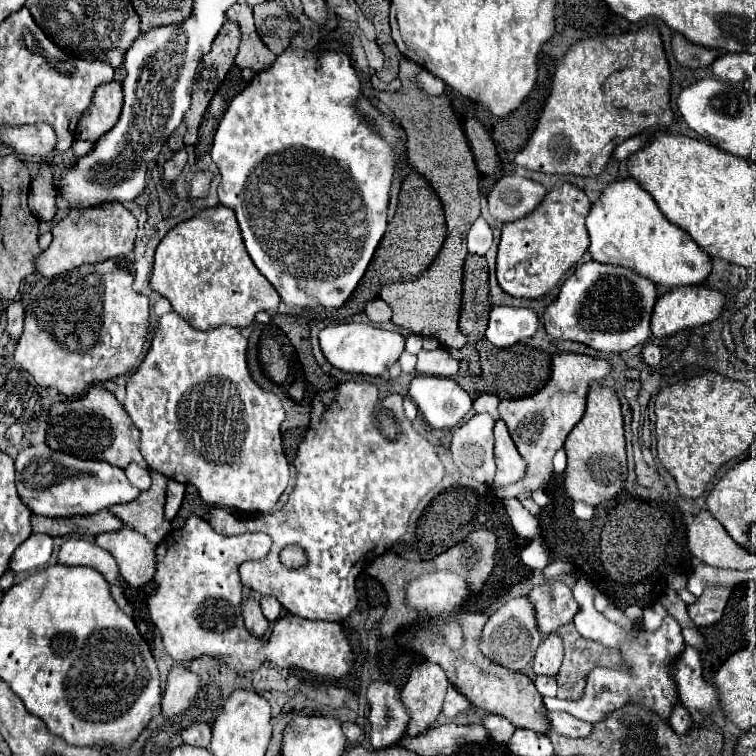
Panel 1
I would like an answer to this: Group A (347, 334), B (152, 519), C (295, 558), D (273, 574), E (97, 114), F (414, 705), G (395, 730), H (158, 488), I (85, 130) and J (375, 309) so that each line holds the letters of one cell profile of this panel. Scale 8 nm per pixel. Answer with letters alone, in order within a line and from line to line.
A
B H
C
D
E I
F
G
J

